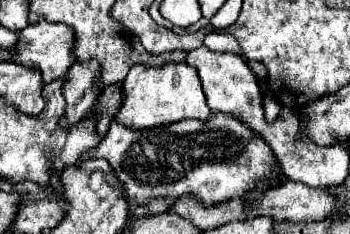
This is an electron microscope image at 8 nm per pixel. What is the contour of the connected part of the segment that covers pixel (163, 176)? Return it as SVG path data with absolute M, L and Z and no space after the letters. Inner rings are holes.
M212 113L210 119L182 119L172 125L162 125L146 131L134 131L132 127L122 127L122 123L110 123L110 131L94 148L86 151L80 161L90 158L103 158L112 165L120 183L126 187L132 203L146 203L150 197L176 197L180 199L184 193L194 193L208 205L222 203L234 195L242 197L248 191L254 191L258 183L276 185L280 177L274 173L278 167L276 153L272 147L254 133L240 117Z

